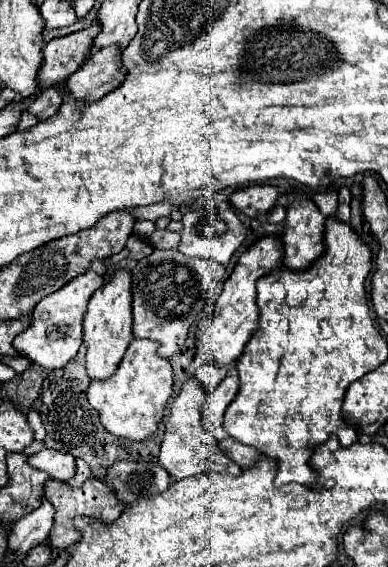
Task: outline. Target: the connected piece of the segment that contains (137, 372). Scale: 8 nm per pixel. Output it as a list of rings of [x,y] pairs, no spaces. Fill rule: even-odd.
[[[131,340],[117,372],[103,382],[89,384],[89,404],[99,412],[101,424],[115,436],[145,442],[159,428],[165,404],[173,392],[173,370],[169,360],[155,356],[157,346],[151,340]]]

